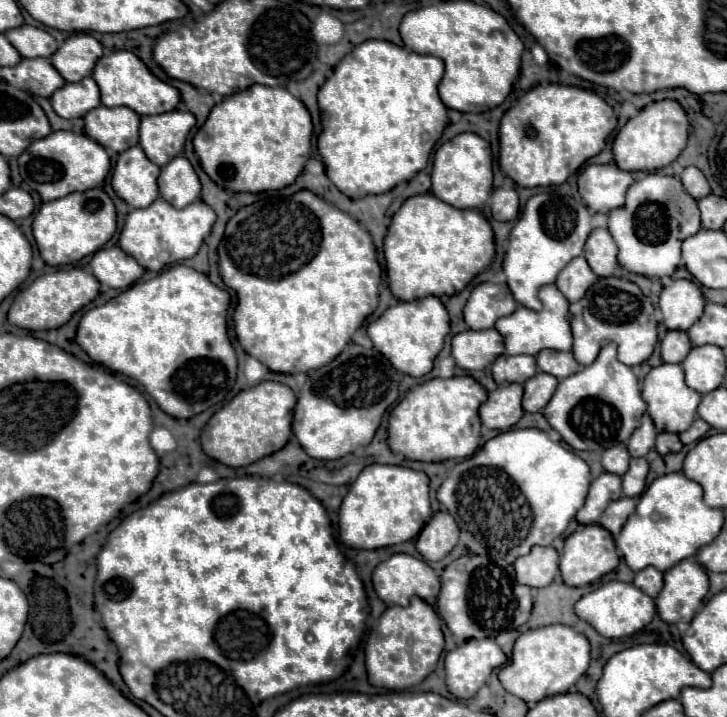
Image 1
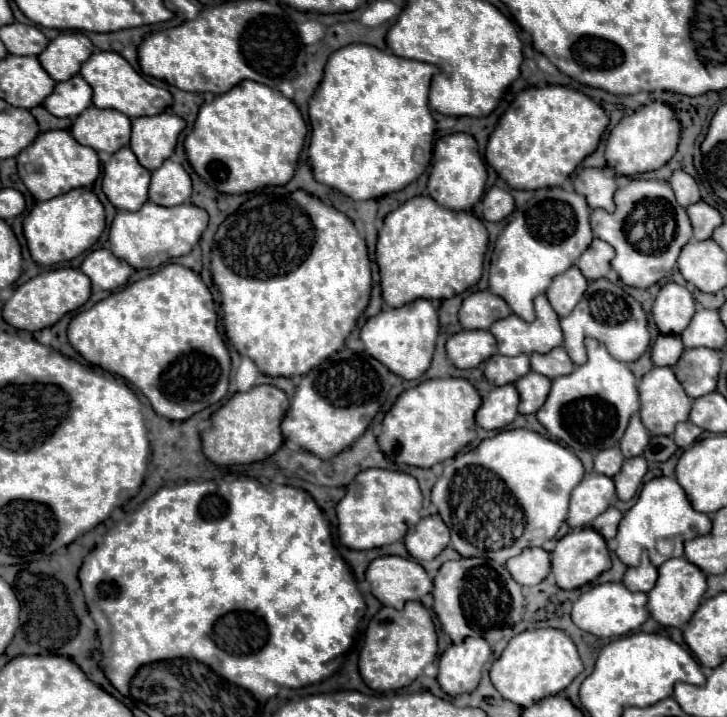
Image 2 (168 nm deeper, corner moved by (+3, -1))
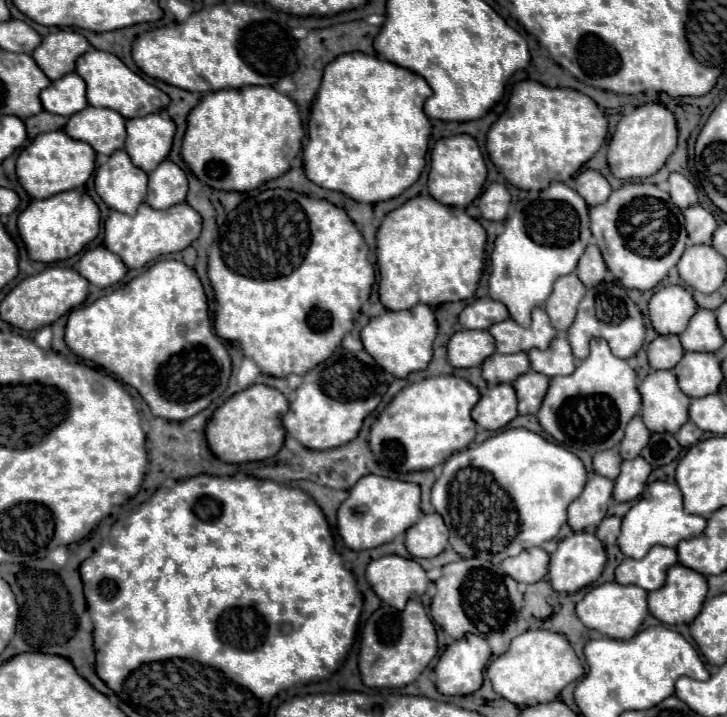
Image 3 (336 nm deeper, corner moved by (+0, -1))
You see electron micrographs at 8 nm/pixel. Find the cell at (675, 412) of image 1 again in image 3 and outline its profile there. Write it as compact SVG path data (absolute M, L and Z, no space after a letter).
M650 371L648 377L638 387L642 395L642 419L644 425L654 433L676 433L688 421L690 399L684 395L676 383L672 371Z

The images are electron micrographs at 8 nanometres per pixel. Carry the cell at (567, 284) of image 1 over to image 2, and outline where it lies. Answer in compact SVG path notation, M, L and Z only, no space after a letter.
M573 265L569 271L565 271L565 275L557 275L557 279L553 279L553 283L545 295L547 295L553 311L559 317L565 317L581 301L585 287L587 287L587 279L579 271L579 267Z

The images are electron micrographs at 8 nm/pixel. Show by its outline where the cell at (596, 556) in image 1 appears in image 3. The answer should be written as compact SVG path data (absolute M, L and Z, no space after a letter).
M572 533L570 537L562 539L558 543L558 549L550 555L550 585L556 591L564 591L564 593L576 593L578 589L594 583L600 575L602 569L606 565L606 551L604 545L600 543L600 539L596 539L596 535L592 533Z

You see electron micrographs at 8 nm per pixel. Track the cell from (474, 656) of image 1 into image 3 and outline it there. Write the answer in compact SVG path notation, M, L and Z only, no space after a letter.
M466 635L448 645L434 669L438 691L442 695L470 695L478 691L490 655L486 639L478 635Z

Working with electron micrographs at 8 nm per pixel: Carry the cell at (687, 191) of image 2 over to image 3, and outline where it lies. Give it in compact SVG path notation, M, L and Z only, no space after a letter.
M670 173L668 183L670 183L670 197L680 209L686 209L698 203L694 185L682 173Z

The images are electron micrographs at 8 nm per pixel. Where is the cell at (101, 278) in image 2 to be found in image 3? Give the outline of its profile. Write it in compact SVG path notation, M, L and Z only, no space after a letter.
M106 247L90 249L78 261L78 273L102 289L120 283L126 271L128 267L124 265L124 261L116 253L108 251Z

